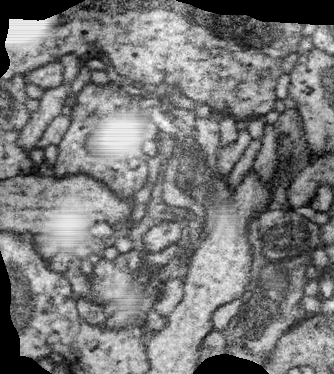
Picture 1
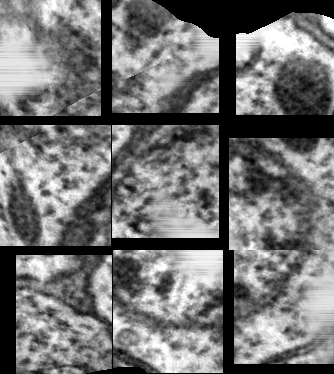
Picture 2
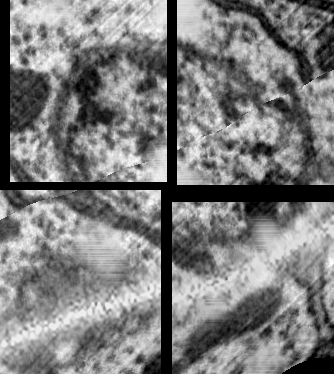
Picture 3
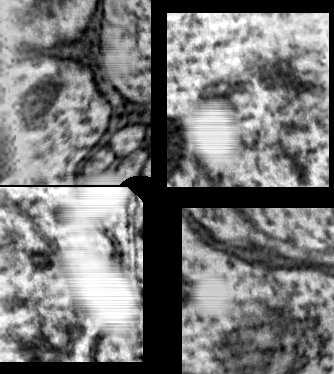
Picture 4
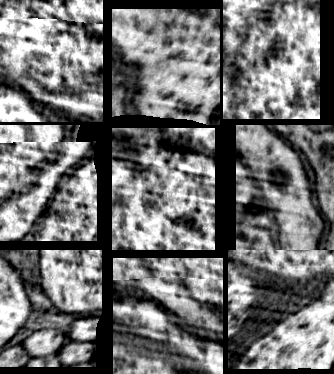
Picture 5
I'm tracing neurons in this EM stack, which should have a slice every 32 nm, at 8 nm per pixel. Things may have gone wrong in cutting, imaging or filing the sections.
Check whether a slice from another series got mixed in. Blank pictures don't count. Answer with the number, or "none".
1

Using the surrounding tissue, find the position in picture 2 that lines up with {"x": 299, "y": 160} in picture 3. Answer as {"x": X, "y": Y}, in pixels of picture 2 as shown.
{"x": 143, "y": 314}

